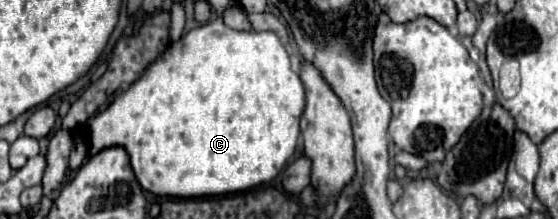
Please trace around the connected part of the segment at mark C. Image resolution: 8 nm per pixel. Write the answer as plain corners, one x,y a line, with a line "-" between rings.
221,18
207,22
203,26
197,26
189,30
181,40
171,44
165,54
157,58
155,64
151,64
145,74
133,82
125,92
121,92
115,102
103,110
101,114
93,116
89,120
89,132
91,132
91,154
109,148
109,146
123,146
127,148
131,156
131,168
139,180
139,184
159,196
179,196
179,198
195,198
195,196
219,196
219,194
231,194
231,192
241,192
249,190
253,186
271,182
287,164
287,160
293,156
297,138
299,138
299,116
303,114
303,104
305,104
305,90
301,84
301,78
297,72
291,68
289,54
281,40
275,36
275,32
256,32
251,26
251,32
239,32
231,30
223,24

